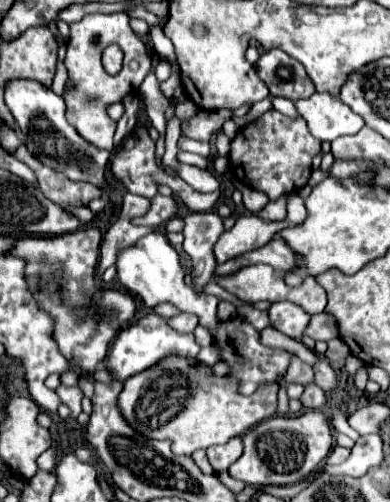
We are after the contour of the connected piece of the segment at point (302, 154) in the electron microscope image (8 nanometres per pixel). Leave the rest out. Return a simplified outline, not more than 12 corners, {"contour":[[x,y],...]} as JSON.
{"contour":[[275,109],[239,129],[229,165],[271,201],[299,193],[321,153]]}

